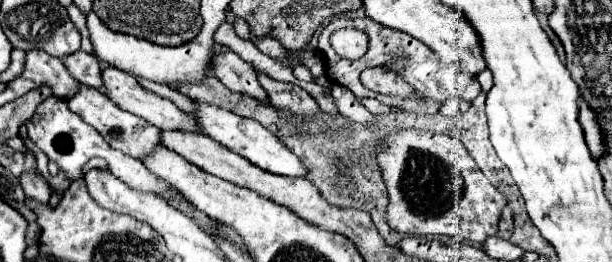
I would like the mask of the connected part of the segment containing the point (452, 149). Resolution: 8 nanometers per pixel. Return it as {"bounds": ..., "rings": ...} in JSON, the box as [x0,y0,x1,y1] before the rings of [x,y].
{"bounds":[378,130,508,242],"rings":[[[402,130],[390,134],[378,152],[390,202],[386,222],[394,232],[412,236],[456,236],[484,242],[498,232],[498,222],[508,204],[478,170],[466,148],[446,134]]]}

